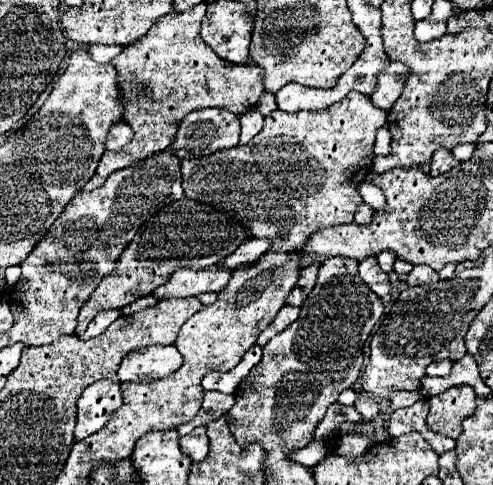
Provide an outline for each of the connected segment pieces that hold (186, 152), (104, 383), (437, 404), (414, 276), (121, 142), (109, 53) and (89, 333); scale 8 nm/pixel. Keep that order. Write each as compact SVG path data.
M198 109L186 115L176 139L172 153L180 159L204 157L220 149L236 147L240 139L240 117L226 109Z
M102 379L86 387L76 403L78 423L76 423L76 441L86 439L88 435L100 431L112 413L122 405L120 383L114 379Z
M470 385L452 387L430 399L426 425L440 435L456 439L462 433L462 421L476 411L476 393Z
M418 265L418 267L414 267L412 269L412 273L408 275L408 285L426 285L426 283L436 283L438 281L438 273L434 271L434 269L430 269L430 267L422 267L422 265Z
M116 121L108 133L108 139L106 139L106 149L122 149L126 143L132 141L132 129L124 123L124 121Z
M92 45L92 49L88 47L88 53L92 53L92 59L96 63L110 63L120 51L122 47L118 45Z
M110 309L110 311L100 311L100 313L90 321L90 325L86 327L86 331L80 333L78 337L80 337L82 341L86 341L86 339L94 339L94 337L102 335L102 333L106 331L106 327L108 327L112 321L116 321L120 315L122 315L122 313L120 313L120 311L114 311L114 309Z

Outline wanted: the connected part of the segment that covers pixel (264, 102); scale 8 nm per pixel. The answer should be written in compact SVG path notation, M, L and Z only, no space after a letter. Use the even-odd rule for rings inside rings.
M262 93L262 97L258 99L256 109L258 109L264 117L268 117L272 111L278 109L278 107L276 107L276 97L274 97L272 93Z

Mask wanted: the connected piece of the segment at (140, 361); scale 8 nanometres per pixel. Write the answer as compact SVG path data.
M148 345L144 349L132 351L122 359L118 369L118 379L134 381L134 379L154 379L166 377L174 373L182 365L182 355L178 349L168 349L164 345Z

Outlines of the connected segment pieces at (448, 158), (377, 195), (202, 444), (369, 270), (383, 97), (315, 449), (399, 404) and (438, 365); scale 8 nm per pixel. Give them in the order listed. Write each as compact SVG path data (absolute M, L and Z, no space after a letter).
M438 149L438 151L432 155L432 161L430 161L430 169L432 169L430 175L432 175L432 177L438 177L438 175L450 171L450 169L456 167L456 165L460 165L460 161L452 155L452 151L448 151L448 149Z
M360 183L358 195L362 197L362 201L374 201L374 203L370 205L372 209L380 209L380 207L382 207L380 201L384 201L384 195L380 193L378 187L374 187L374 185L370 185L370 183Z
M196 427L190 435L180 437L180 449L186 453L192 461L202 461L208 453L208 437L206 437L206 427Z
M368 257L366 261L360 263L360 277L364 279L364 283L378 295L384 297L390 291L390 279L386 273L382 273L376 257Z
M392 63L386 71L382 71L378 77L378 89L370 97L374 105L378 105L384 111L390 111L394 101L402 95L408 75L410 75L410 69L404 63Z
M310 441L306 447L296 449L294 453L290 453L290 461L300 463L304 467L314 467L318 461L322 461L326 455L326 447L322 441Z
M396 391L392 397L390 397L390 409L396 411L396 409L402 409L402 407L410 407L414 405L414 401L420 399L420 393L410 393L410 391Z
M444 359L444 361L430 363L428 369L426 369L426 375L430 375L430 377L444 377L444 375L450 373L450 369L452 369L452 363Z

